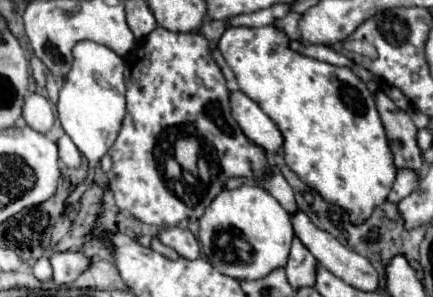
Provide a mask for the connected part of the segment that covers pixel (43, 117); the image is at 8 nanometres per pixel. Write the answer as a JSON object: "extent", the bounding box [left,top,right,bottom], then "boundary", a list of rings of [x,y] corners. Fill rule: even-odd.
{"extent":[23,92,55,132],"boundary":[[[33,92],[25,98],[25,106],[23,106],[23,118],[25,122],[35,128],[37,132],[49,132],[49,128],[55,124],[55,114],[53,114],[53,106],[51,102],[39,94]]]}

